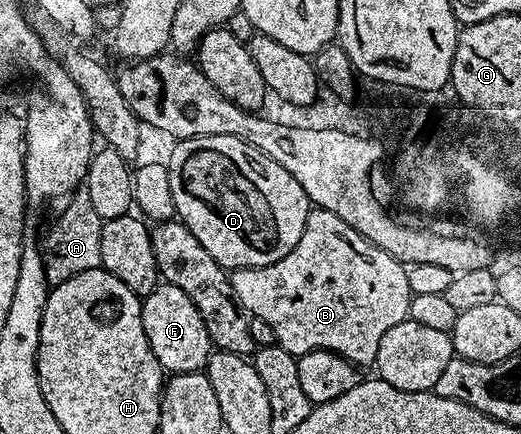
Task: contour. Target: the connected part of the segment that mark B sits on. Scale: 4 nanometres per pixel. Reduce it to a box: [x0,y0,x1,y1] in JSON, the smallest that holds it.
[229,207,412,366]

